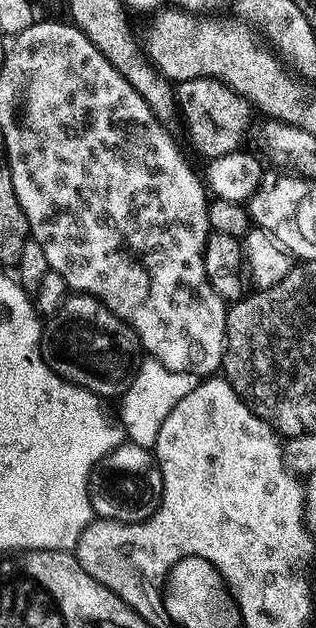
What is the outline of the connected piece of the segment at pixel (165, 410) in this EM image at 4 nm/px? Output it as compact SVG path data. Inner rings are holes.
M146 356L141 362L135 379L131 379L131 387L121 394L121 417L119 424L124 436L132 444L152 450L159 439L159 427L163 427L163 419L171 415L171 410L179 404L179 399L184 399L190 391L195 391L198 377L187 371L171 371L163 367L154 357Z

